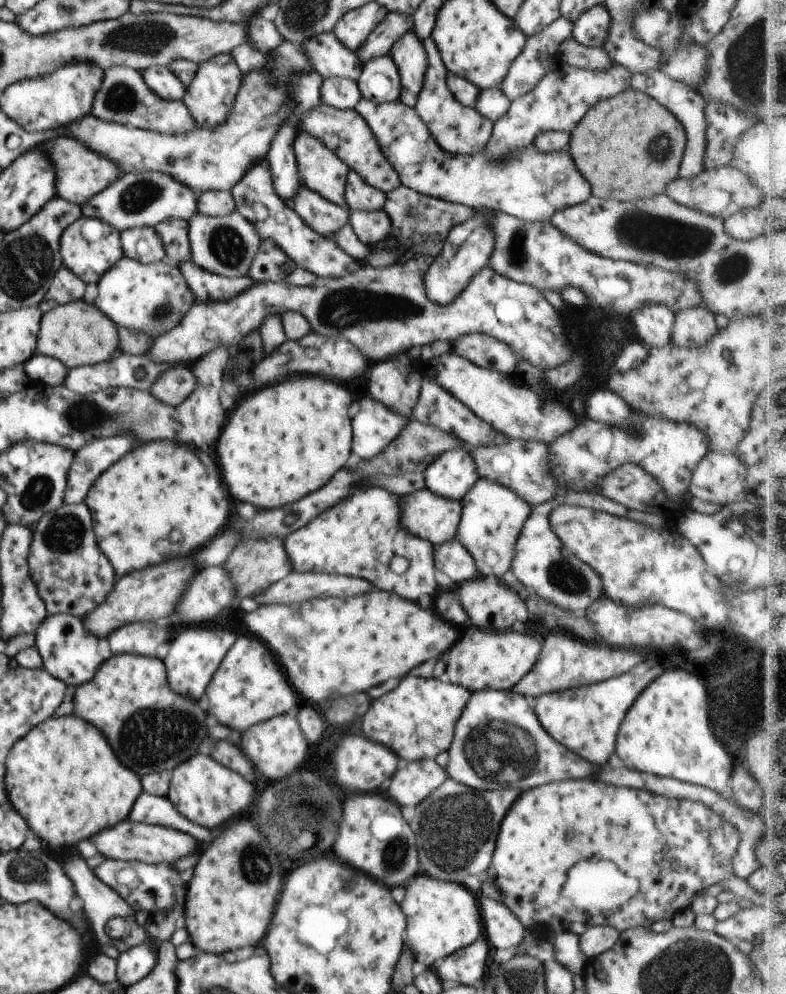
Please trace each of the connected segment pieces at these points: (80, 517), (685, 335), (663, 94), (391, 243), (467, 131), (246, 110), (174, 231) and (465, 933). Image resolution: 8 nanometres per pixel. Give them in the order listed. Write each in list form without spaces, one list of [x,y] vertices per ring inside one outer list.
[[[64,503],[54,512],[45,514],[33,528],[33,539],[27,558],[32,580],[37,586],[39,595],[45,602],[50,615],[67,614],[82,618],[104,602],[108,593],[115,585],[117,576],[114,567],[98,546],[92,524],[92,513],[86,503],[67,505]]]
[[[704,305],[686,308],[675,313],[671,342],[684,348],[696,348],[715,336],[718,330],[715,315]]]
[[[658,70],[649,73],[633,73],[631,78],[631,87],[637,91],[646,93],[650,98],[665,106],[681,123],[687,134],[680,174],[678,177],[693,177],[705,170],[705,100],[698,90],[693,89],[690,85],[668,76],[664,71]]]
[[[402,184],[386,195],[384,210],[390,215],[392,230],[386,240],[380,240],[370,247],[370,254],[366,258],[362,258],[360,262],[362,265],[372,268],[399,265],[406,258],[410,258],[408,256],[412,258],[414,252],[438,256],[449,230],[456,224],[468,220],[468,216],[472,216],[472,212],[474,212],[472,208],[445,200],[436,200],[436,198],[420,194]]]
[[[431,36],[424,40],[423,47],[427,52],[428,68],[422,90],[414,106],[418,116],[427,124],[436,144],[446,152],[453,155],[473,155],[484,151],[490,140],[494,123],[490,119],[484,119],[475,107],[463,105],[450,92],[447,85],[448,70]]]
[[[282,41],[271,52],[270,68],[255,68],[245,74],[236,96],[232,114],[224,126],[167,135],[139,128],[128,128],[120,123],[102,120],[92,114],[80,117],[65,126],[64,137],[72,137],[95,154],[106,157],[122,172],[158,171],[170,175],[197,195],[206,191],[231,191],[249,168],[266,159],[270,142],[274,140],[282,122],[293,114],[297,104],[288,96],[288,81],[298,74],[315,72],[301,45]]]
[[[166,219],[159,222],[154,228],[163,242],[167,254],[166,260],[174,265],[178,262],[191,260],[188,221]]]
[[[419,873],[407,885],[406,896],[400,904],[406,916],[404,946],[412,950],[415,960],[433,968],[437,962],[471,946],[484,934],[484,922],[476,894],[463,885],[440,881],[428,874]]]

